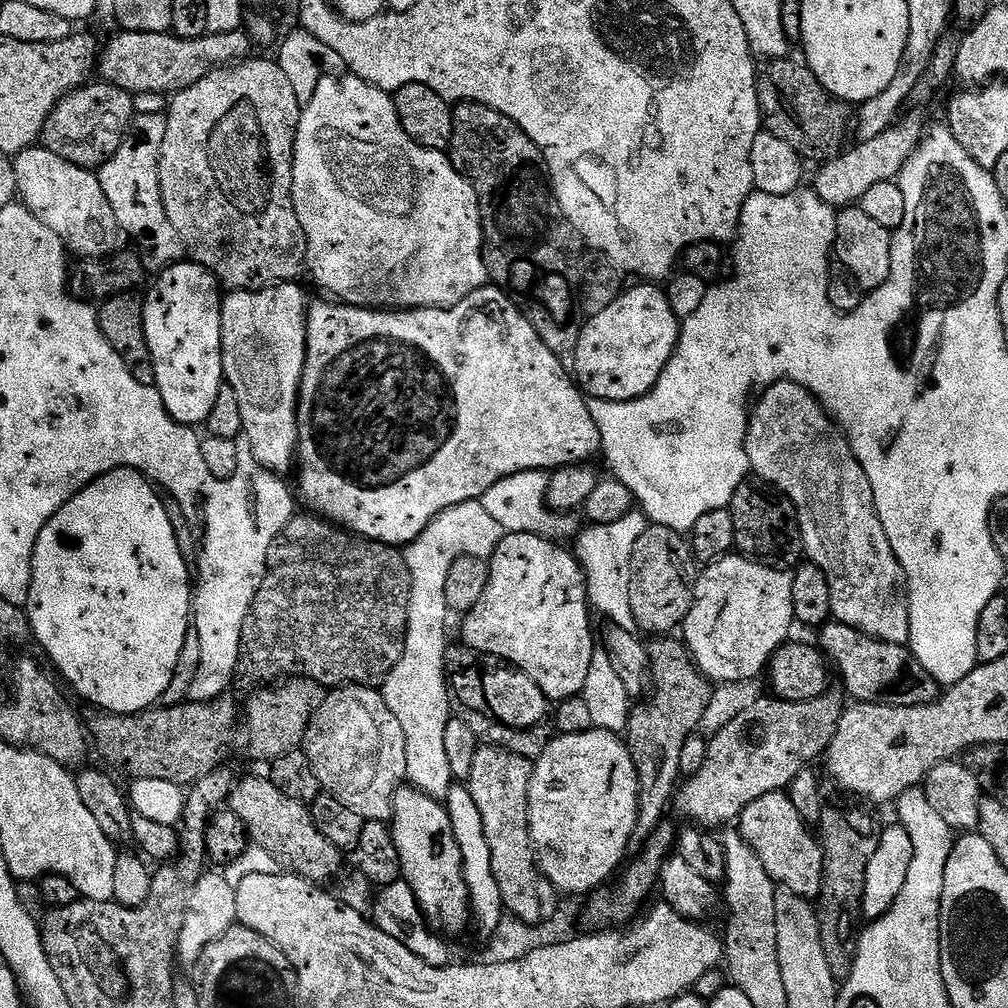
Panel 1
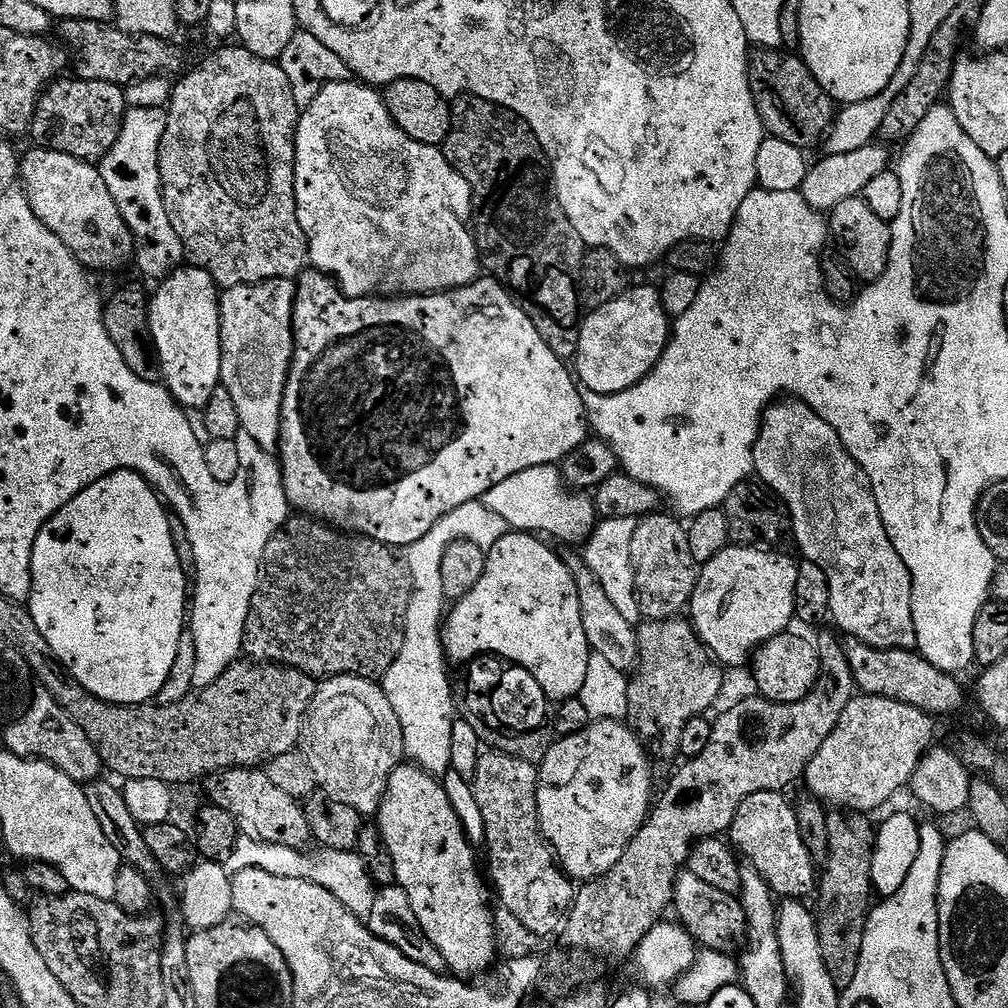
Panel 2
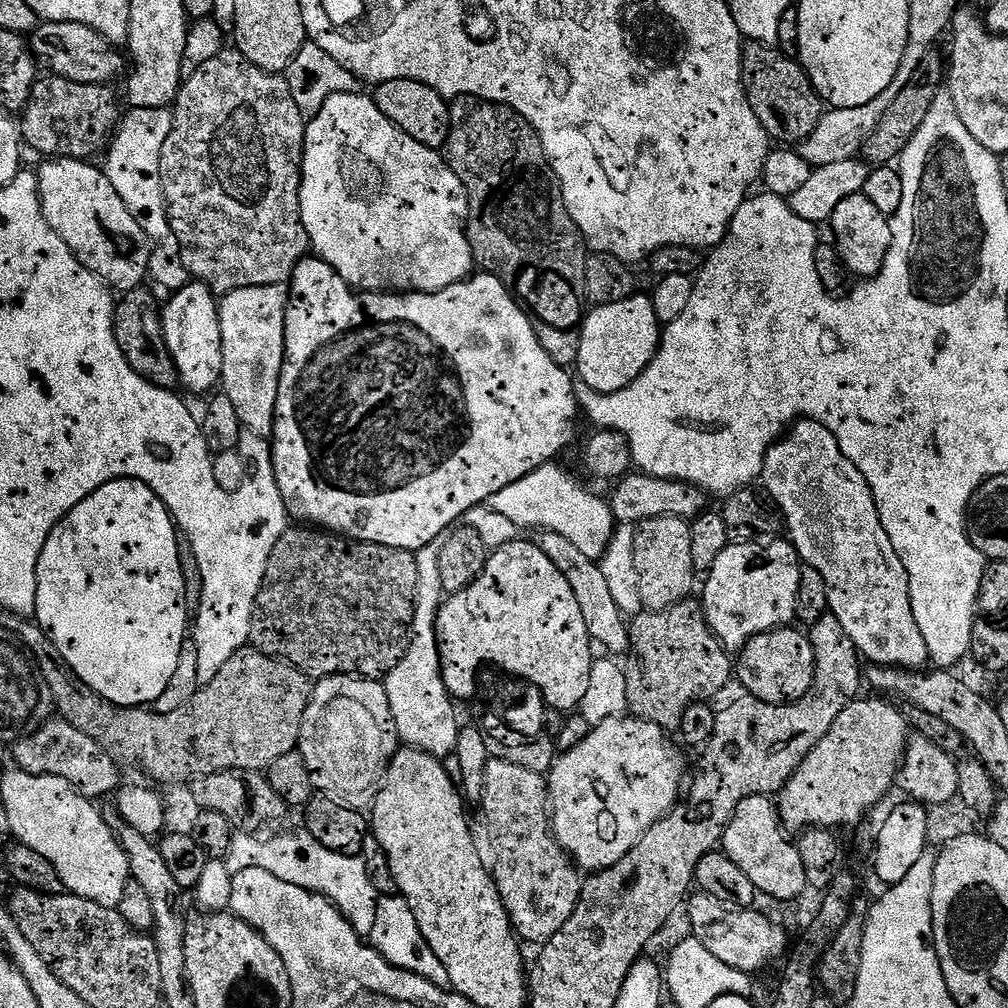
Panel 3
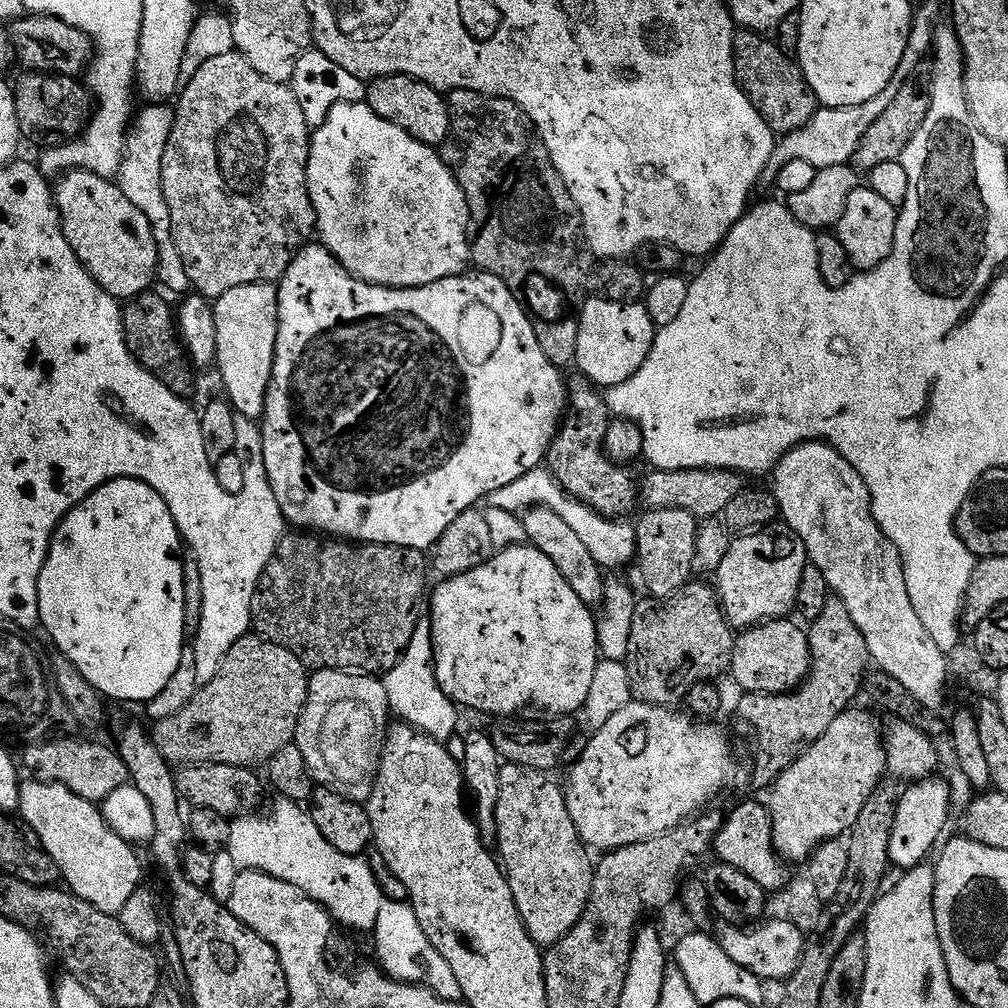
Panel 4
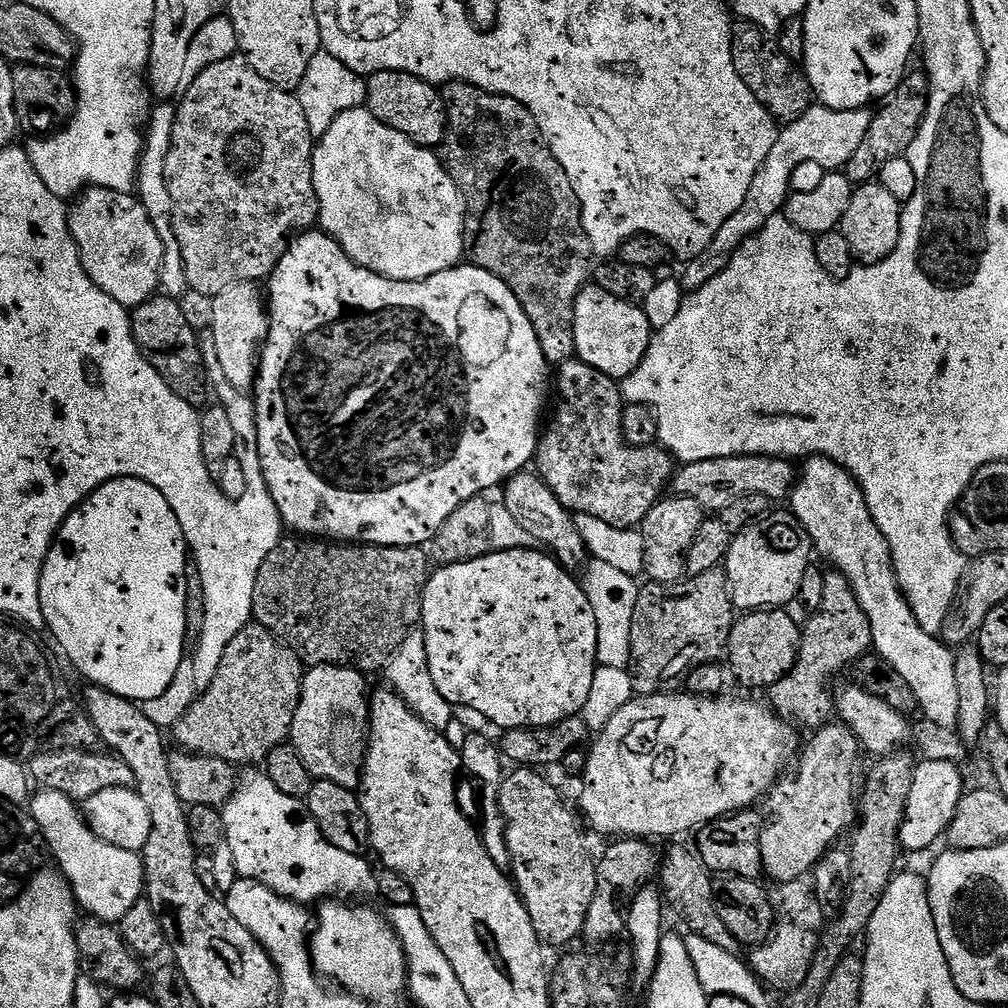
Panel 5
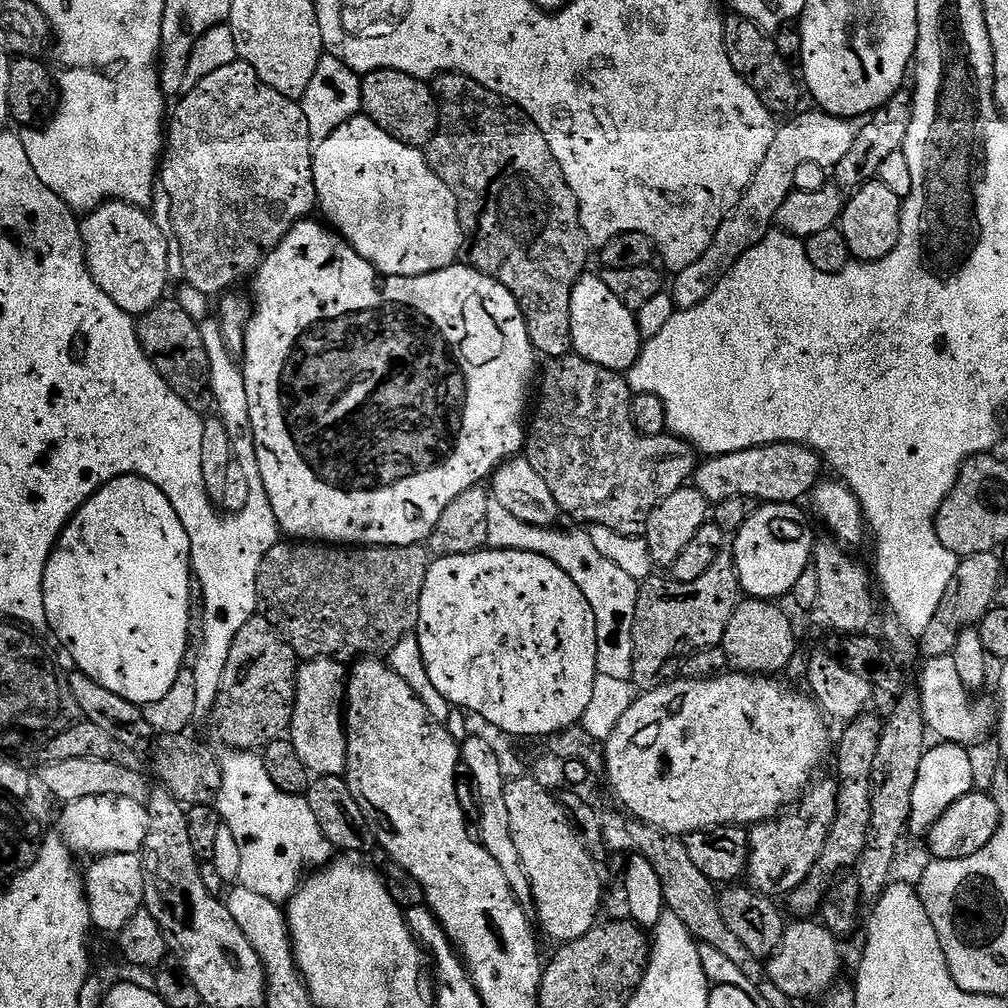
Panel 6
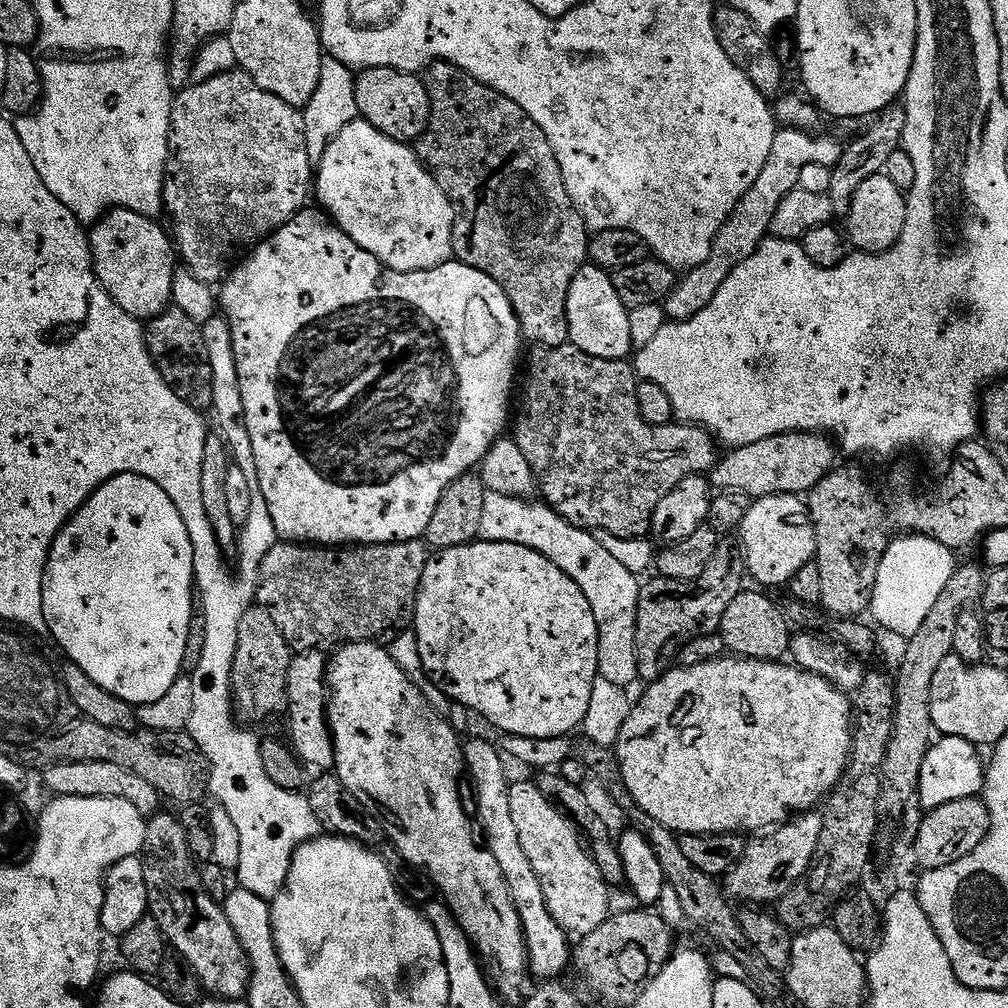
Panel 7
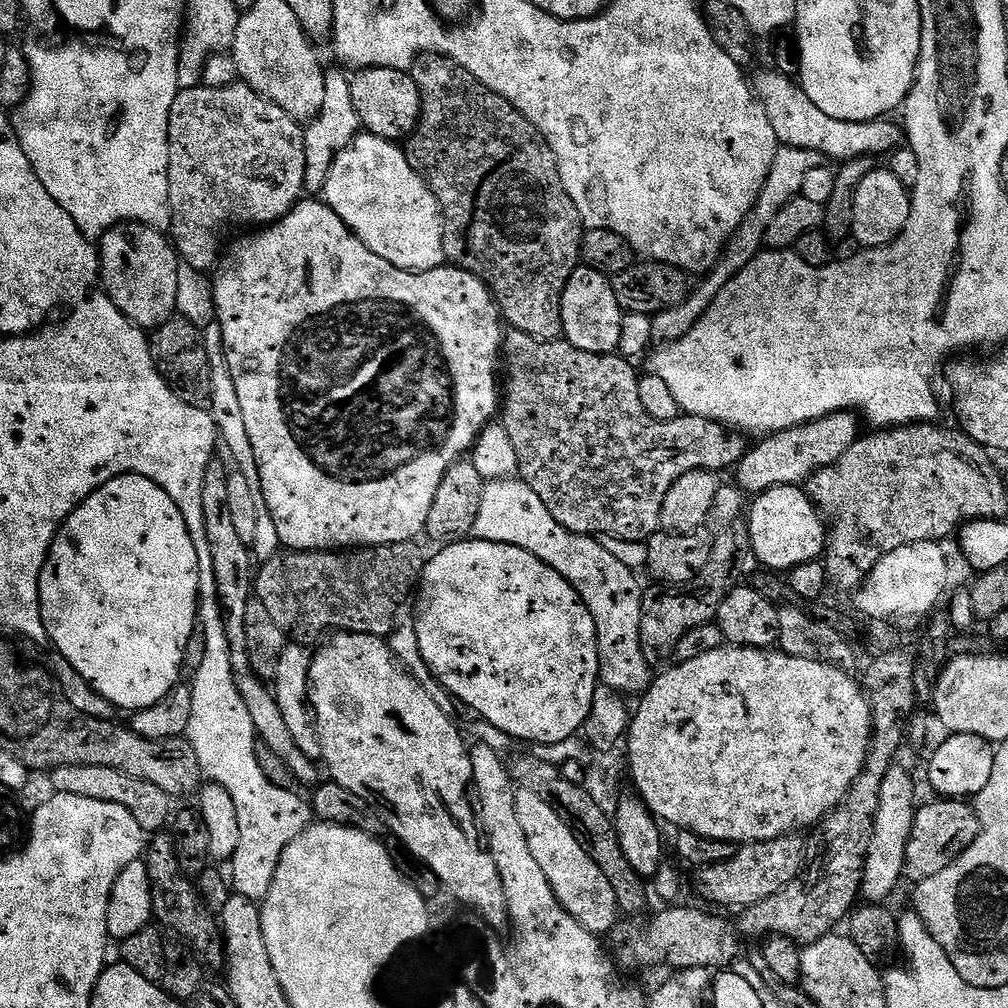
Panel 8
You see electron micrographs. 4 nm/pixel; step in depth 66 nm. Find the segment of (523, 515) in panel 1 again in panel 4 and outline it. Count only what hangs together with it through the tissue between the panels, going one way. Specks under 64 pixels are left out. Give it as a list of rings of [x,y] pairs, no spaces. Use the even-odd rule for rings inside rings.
[[[545,467],[535,468],[527,472],[518,482],[510,482],[510,486],[502,486],[502,490],[494,490],[486,498],[487,503],[498,510],[506,510],[523,514],[530,508],[537,506],[546,507],[552,513],[558,514],[570,530],[574,531],[579,539],[586,545],[586,550],[593,555],[601,568],[611,570],[635,559],[636,529],[630,522],[623,522],[609,517],[604,517],[592,507],[576,500],[569,495],[563,486],[552,476]]]

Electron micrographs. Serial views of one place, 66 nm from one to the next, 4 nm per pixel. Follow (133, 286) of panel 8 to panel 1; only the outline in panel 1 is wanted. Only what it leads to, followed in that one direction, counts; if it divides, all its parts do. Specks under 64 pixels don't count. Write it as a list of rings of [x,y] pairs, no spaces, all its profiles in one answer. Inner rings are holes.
[[[43,146],[21,152],[15,157],[12,169],[24,207],[29,208],[51,232],[58,234],[73,257],[85,256],[85,261],[100,262],[117,251],[116,243],[122,240],[122,233],[95,171],[66,162],[66,158],[50,154]]]

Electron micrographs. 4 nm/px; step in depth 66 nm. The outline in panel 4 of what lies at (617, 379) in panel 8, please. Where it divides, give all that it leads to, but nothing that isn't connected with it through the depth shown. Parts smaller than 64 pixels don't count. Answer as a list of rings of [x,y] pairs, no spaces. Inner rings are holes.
[[[576,374],[573,380],[569,379],[566,384],[566,407],[560,421],[560,431],[552,439],[552,445],[548,447],[546,468],[552,473],[565,491],[576,500],[592,507],[596,512],[609,518],[628,518],[632,511],[638,508],[638,484],[632,481],[629,469],[625,465],[617,464],[615,460],[605,454],[604,439],[610,423],[608,401],[602,395],[601,389],[597,388],[586,377]]]

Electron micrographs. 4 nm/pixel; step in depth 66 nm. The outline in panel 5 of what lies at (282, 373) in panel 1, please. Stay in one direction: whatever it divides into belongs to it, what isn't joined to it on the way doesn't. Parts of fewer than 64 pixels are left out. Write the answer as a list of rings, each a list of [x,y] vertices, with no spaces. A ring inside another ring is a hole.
[[[234,282],[234,286],[226,286],[222,294],[211,297],[212,323],[215,349],[218,350],[219,365],[226,376],[230,386],[242,393],[251,393],[256,382],[256,370],[260,359],[260,350],[265,338],[268,336],[268,309],[266,296],[261,285],[256,282]]]

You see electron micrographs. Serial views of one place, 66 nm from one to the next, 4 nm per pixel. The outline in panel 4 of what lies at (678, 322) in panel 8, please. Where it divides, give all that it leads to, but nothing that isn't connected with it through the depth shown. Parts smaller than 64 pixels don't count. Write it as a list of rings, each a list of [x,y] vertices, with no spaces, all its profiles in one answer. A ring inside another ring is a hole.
[[[932,2],[924,3],[921,9],[919,7],[913,15],[906,54],[902,56],[902,61],[899,62],[898,70],[895,71],[890,85],[886,86],[885,90],[882,90],[877,97],[870,99],[868,102],[862,102],[859,106],[846,108],[821,107],[814,114],[814,118],[810,118],[810,122],[806,122],[806,126],[781,135],[774,154],[768,163],[767,175],[775,178],[782,170],[782,166],[786,166],[786,162],[794,162],[795,160],[810,160],[818,170],[849,163],[854,150],[858,150],[858,142],[862,142],[862,137],[866,135],[866,130],[870,130],[870,126],[874,126],[874,121],[891,105],[891,101],[895,99],[895,95],[900,91],[900,86],[919,71],[921,67],[919,64],[924,55],[926,55],[926,58],[931,53],[936,23],[941,19],[939,16],[940,12]]]

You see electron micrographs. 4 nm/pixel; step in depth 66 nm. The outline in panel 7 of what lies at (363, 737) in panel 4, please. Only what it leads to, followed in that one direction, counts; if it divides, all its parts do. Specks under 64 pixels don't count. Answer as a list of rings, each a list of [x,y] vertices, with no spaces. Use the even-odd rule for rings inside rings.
[[[300,650],[293,655],[288,670],[287,739],[296,751],[296,757],[313,770],[332,770],[336,766],[332,730],[328,726],[328,661],[329,657],[323,651]]]

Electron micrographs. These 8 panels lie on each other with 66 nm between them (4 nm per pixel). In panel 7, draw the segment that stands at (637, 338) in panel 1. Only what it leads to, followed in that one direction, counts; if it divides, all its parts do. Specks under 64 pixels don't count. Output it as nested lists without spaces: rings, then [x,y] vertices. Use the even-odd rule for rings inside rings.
[[[587,263],[574,274],[574,282],[570,282],[570,294],[566,302],[568,315],[568,339],[578,350],[590,354],[594,358],[607,360],[628,360],[633,355],[632,339],[630,338],[629,308],[618,298],[618,290],[614,290],[611,275],[597,264]]]

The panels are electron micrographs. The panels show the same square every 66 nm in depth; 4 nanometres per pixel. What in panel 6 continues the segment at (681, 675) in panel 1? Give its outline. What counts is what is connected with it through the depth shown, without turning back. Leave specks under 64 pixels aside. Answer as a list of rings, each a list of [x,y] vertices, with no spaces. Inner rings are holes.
[[[731,551],[714,558],[706,574],[694,582],[678,582],[652,574],[640,584],[638,606],[634,610],[634,666],[632,683],[647,690],[667,684],[681,671],[681,662],[707,648],[719,648],[735,608],[742,601],[740,579]]]

